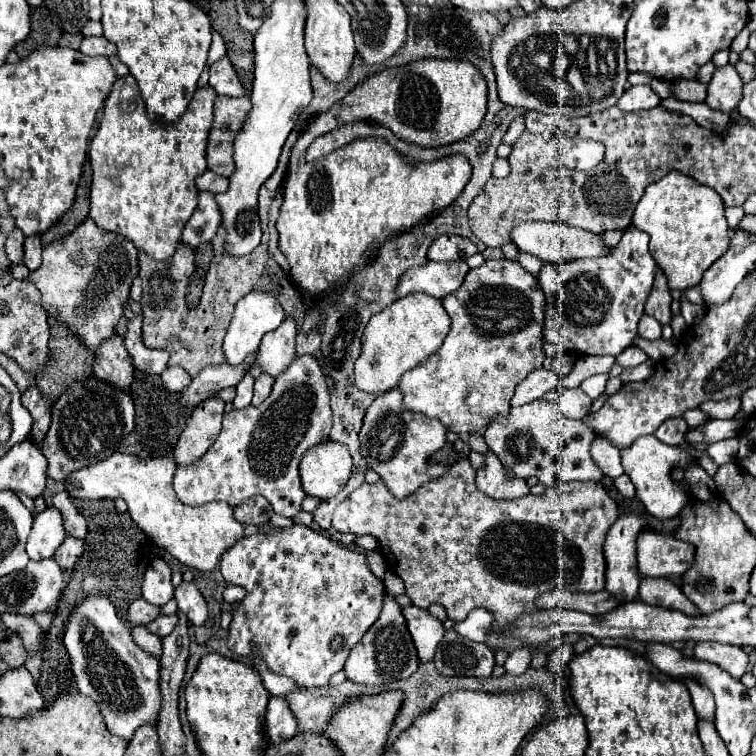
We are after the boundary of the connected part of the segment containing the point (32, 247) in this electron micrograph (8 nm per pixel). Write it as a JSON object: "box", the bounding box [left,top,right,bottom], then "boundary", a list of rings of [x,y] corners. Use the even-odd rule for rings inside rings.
{"box":[23,235,41,271],"boundary":[[[31,235],[25,239],[25,257],[23,263],[35,271],[37,267],[41,267],[41,239],[37,235]]]}

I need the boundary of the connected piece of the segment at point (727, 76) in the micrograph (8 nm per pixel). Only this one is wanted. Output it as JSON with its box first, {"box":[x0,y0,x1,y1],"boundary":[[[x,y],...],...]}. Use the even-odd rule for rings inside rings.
{"box":[705,65,741,111],"boundary":[[[733,65],[717,67],[713,71],[711,81],[707,83],[707,99],[705,103],[719,111],[733,111],[741,99],[741,77]]]}

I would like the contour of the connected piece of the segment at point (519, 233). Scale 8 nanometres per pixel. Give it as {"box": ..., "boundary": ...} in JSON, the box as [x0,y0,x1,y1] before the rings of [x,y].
{"box":[511,221,609,263],"boundary":[[[525,221],[511,229],[511,241],[517,245],[521,253],[531,253],[549,263],[569,263],[581,257],[599,257],[609,249],[601,243],[599,235],[589,233],[585,229],[577,229],[571,225],[561,225],[553,221]]]}

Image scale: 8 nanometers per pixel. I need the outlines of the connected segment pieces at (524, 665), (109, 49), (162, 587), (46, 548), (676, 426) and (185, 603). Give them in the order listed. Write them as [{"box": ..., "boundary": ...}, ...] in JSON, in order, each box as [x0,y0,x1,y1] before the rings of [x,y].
[{"box":[505,649,531,675],"boundary":[[[519,649],[513,651],[507,661],[505,661],[505,671],[509,675],[523,675],[531,665],[531,651],[529,649]]]},{"box":[81,37,117,57],"boundary":[[[85,37],[81,41],[81,53],[91,55],[91,57],[97,57],[97,55],[111,57],[117,53],[117,47],[111,41],[107,41],[105,37]]]},{"box":[143,559,173,605],"boundary":[[[155,559],[143,577],[143,597],[153,605],[165,605],[173,597],[171,569],[163,559]]]},{"box":[27,507,63,561],"boundary":[[[47,507],[43,513],[35,515],[33,529],[27,541],[27,555],[31,557],[31,561],[53,557],[63,539],[63,517],[55,507]]]},{"box":[655,417,687,445],"boundary":[[[675,417],[675,419],[667,419],[661,423],[661,427],[655,431],[655,437],[661,439],[663,443],[671,443],[671,445],[685,444],[684,434],[687,431],[687,423],[683,421],[683,417]]]},{"box":[175,581,207,627],"boundary":[[[183,581],[181,587],[175,589],[175,599],[177,599],[179,611],[183,611],[187,615],[187,619],[195,627],[203,627],[205,625],[205,621],[207,621],[207,603],[205,603],[205,599],[199,593],[195,583]]]}]

